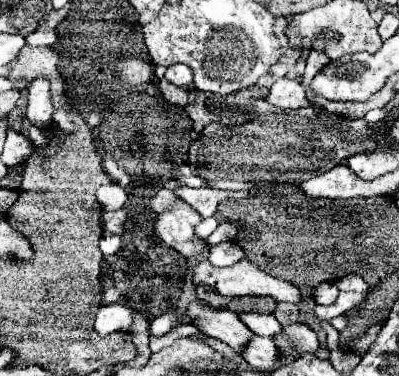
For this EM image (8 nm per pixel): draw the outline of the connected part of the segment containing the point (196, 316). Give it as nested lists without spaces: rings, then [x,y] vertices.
[[[192,302],[188,306],[188,314],[192,316],[192,324],[206,336],[218,338],[228,344],[234,352],[242,354],[244,346],[252,340],[252,332],[238,318],[238,314],[230,310],[212,308],[206,302]]]

